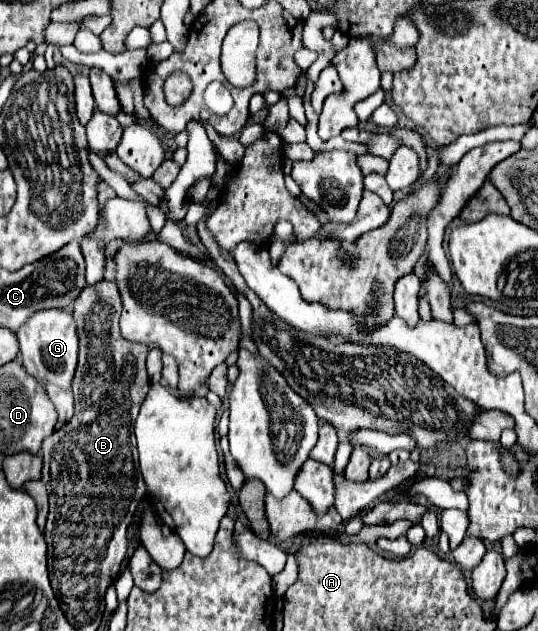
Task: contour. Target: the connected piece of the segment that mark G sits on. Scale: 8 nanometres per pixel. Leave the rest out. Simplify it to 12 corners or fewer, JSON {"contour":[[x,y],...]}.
{"contour":[[40,310],[16,330],[24,368],[70,388],[78,328],[70,310]]}

